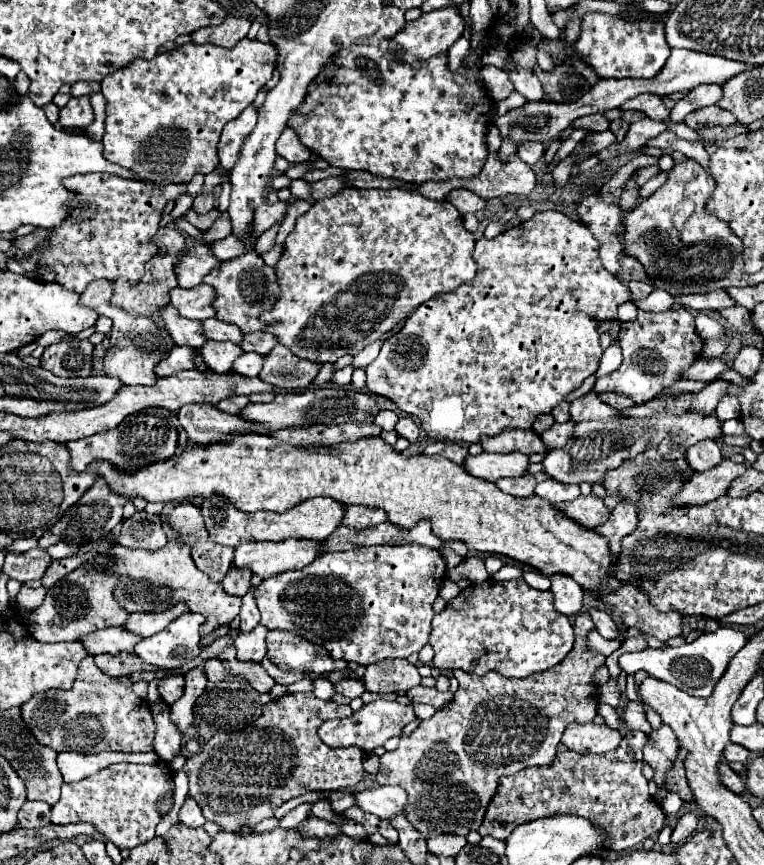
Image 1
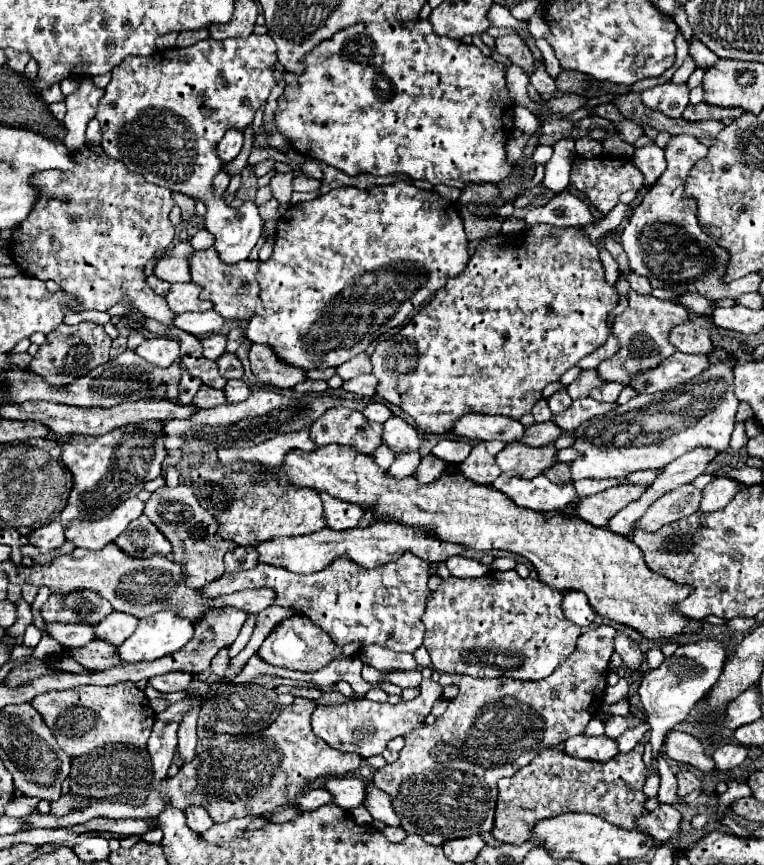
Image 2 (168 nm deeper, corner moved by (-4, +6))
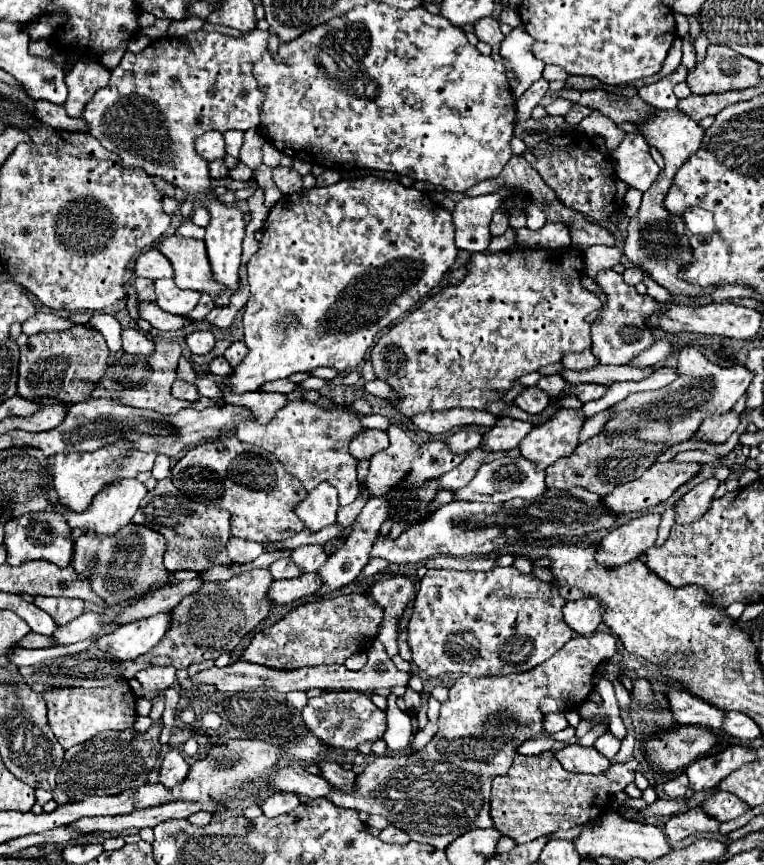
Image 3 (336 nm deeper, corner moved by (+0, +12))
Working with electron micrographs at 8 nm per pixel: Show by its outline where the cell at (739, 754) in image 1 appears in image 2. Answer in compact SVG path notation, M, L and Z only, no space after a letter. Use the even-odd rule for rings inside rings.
M722 744L714 754L712 754L716 766L720 772L730 772L738 768L740 764L746 762L748 758L748 748L740 744Z

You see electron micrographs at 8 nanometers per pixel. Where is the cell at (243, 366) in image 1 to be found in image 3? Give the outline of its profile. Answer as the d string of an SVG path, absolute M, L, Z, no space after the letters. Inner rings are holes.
M220 356L220 358L214 358L214 360L210 362L208 370L210 370L212 374L216 374L216 376L228 376L228 374L232 372L232 366Z

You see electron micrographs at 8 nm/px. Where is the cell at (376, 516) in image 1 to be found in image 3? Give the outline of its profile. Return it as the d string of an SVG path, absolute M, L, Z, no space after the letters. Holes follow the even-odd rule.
M328 482L318 484L314 490L306 494L302 502L296 504L294 512L304 522L304 528L310 532L318 532L336 522L338 510L338 492Z

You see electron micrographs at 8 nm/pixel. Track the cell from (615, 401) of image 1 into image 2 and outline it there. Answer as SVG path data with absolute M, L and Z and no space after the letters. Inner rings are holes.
M606 382L604 386L592 390L592 398L598 400L598 402L616 402L622 390L624 390L622 384L618 384L618 382Z

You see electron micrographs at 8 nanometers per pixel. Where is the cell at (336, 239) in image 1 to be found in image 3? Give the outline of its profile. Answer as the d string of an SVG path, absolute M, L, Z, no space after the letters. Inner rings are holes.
M364 176L356 180L340 180L326 188L314 186L310 190L300 190L280 198L270 210L262 226L260 248L248 262L250 298L244 308L244 342L250 348L250 352L242 364L232 368L232 372L228 374L226 386L234 394L244 394L244 392L256 392L260 390L262 384L288 378L290 374L296 374L296 372L312 372L318 366L330 366L330 368L336 368L338 372L352 372L364 360L368 348L374 344L376 334L388 328L390 324L394 324L396 320L400 320L404 314L408 314L424 296L430 294L432 288L440 284L442 276L454 264L456 254L458 254L456 246L452 246L452 214L442 206L434 204L426 194L414 188L406 188L396 180Z

